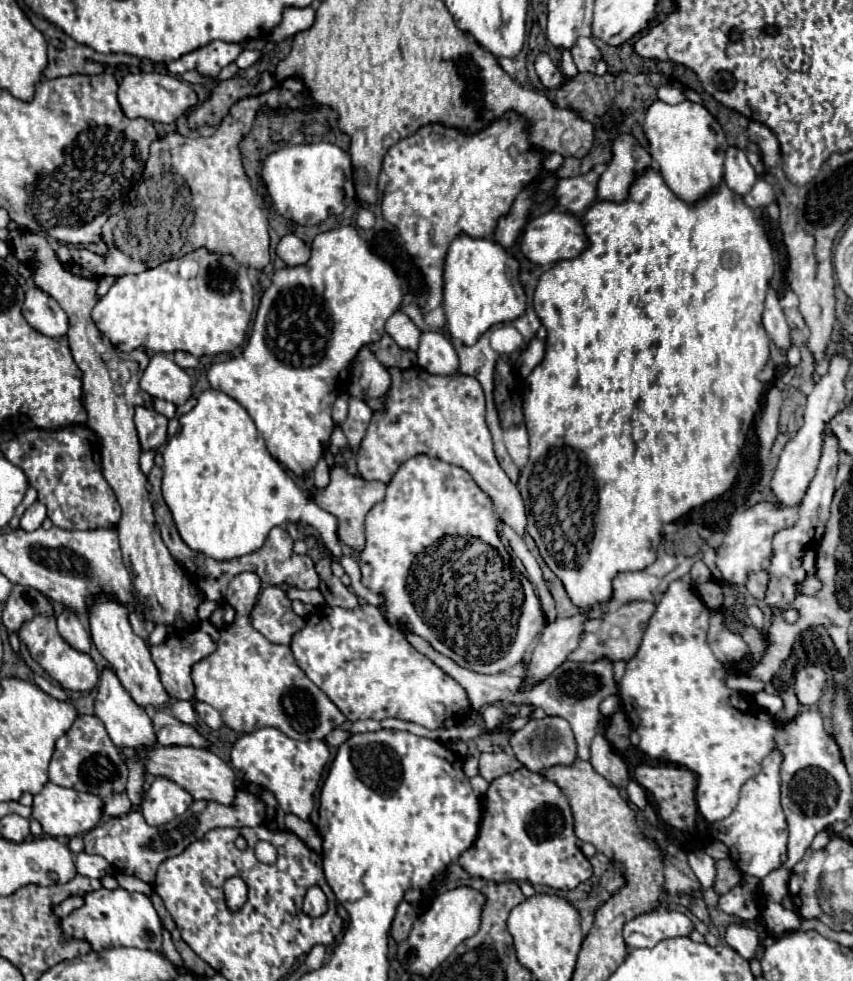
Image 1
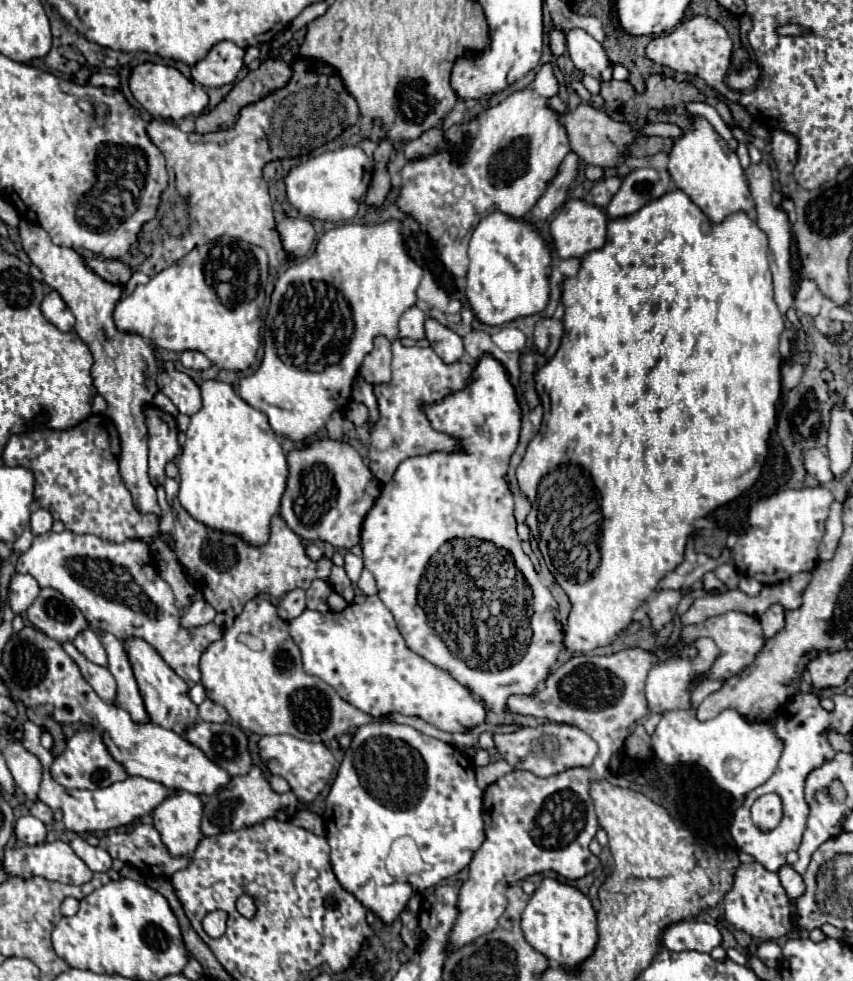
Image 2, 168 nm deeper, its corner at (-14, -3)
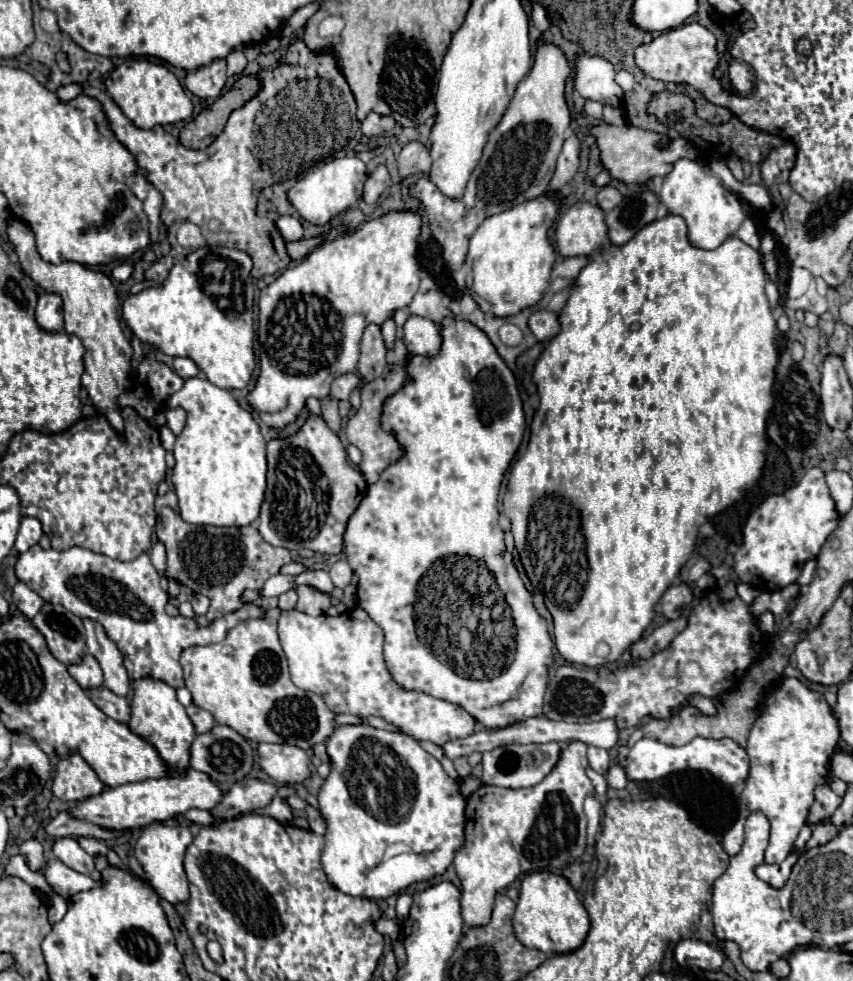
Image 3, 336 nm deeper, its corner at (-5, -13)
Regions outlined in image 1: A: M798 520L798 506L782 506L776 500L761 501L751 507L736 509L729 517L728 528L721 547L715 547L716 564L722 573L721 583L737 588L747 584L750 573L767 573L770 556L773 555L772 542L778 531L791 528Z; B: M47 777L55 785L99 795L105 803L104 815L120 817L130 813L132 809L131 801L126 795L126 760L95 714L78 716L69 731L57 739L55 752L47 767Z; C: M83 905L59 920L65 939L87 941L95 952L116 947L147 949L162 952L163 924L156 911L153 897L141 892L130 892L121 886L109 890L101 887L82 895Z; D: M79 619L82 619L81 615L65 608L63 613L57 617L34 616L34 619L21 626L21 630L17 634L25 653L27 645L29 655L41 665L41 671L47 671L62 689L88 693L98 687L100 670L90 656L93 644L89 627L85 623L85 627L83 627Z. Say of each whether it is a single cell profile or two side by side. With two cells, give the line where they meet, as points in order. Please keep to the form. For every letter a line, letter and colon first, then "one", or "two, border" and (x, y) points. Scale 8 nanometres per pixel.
A: one
B: one
C: one
D: two, border (56, 617), (55, 624), (58, 634), (76, 650), (89, 654)

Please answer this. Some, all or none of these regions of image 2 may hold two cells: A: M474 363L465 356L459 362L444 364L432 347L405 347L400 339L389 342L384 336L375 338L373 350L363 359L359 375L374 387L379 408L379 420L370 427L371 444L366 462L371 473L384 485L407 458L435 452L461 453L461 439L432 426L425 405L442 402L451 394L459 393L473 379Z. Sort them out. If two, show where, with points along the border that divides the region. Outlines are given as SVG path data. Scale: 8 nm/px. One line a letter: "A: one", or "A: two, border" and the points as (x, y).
A: two, border (391, 342), (390, 379), (387, 383), (378, 384), (374, 387)

